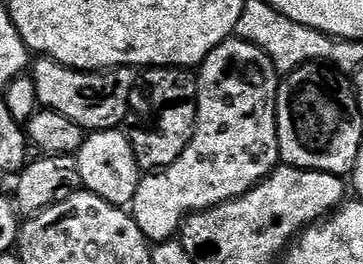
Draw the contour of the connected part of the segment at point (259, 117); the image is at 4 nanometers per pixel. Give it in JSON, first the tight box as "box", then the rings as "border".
{"box":[130,41,281,242],"border":[[[224,41],[200,62],[196,77],[196,130],[186,151],[170,167],[145,172],[138,191],[134,191],[130,212],[149,242],[173,240],[190,214],[249,193],[281,164],[276,134],[276,93],[280,82],[271,59],[249,41]]]}

